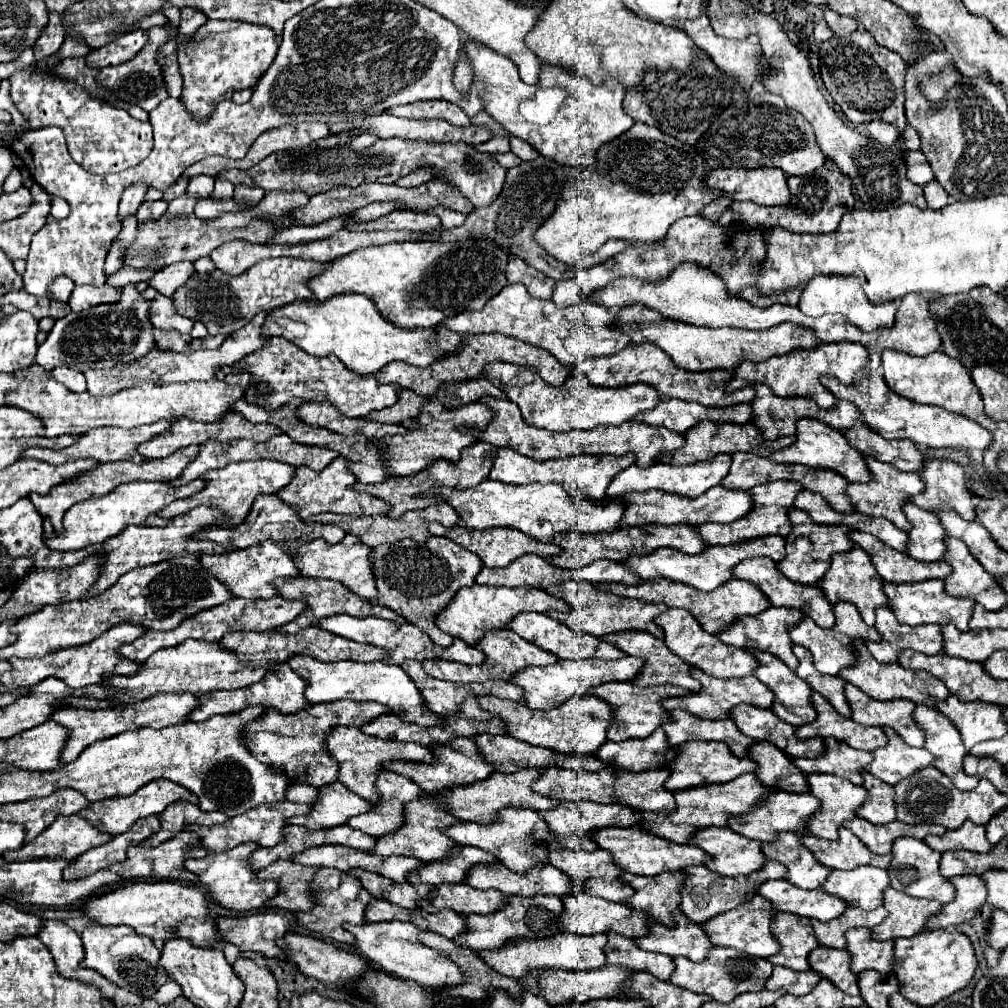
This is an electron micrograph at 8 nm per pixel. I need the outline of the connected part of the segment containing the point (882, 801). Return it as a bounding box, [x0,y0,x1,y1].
[859,772,897,824]

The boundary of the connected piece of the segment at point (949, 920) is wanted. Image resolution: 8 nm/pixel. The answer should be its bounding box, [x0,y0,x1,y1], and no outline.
[931,876,987,930]

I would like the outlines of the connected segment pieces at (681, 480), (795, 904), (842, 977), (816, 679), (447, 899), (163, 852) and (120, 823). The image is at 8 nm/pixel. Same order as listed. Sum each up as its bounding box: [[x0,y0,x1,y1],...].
[[607,454,731,498],[757,880,847,920],[809,946,859,996],[793,646,851,718],[423,884,509,914],[111,832,209,882],[83,780,199,836]]

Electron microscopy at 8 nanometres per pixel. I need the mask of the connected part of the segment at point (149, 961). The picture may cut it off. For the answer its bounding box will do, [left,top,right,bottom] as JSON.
[81,924,167,998]

